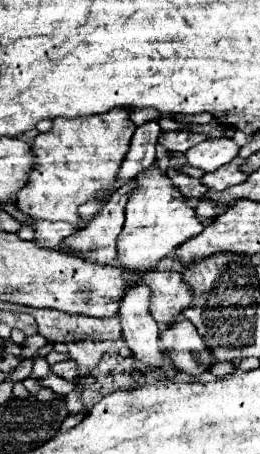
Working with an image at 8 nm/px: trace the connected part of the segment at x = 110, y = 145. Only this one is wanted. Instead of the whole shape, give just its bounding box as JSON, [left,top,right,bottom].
[17,108,135,226]

